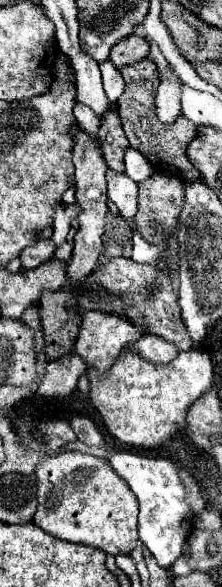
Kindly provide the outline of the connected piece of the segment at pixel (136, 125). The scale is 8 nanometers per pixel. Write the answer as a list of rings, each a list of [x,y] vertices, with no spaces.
[[[142,59],[138,63],[126,65],[120,69],[124,81],[126,81],[126,89],[122,93],[122,97],[118,99],[118,113],[122,119],[122,127],[124,133],[130,141],[130,147],[138,149],[156,171],[168,171],[178,175],[180,179],[184,179],[186,183],[196,183],[202,181],[202,175],[198,173],[198,169],[190,163],[186,149],[188,145],[194,141],[194,137],[198,137],[198,125],[194,125],[190,119],[186,119],[184,115],[180,115],[172,125],[164,125],[158,115],[156,115],[156,91],[160,85],[160,73],[158,67],[150,61],[150,59]]]

